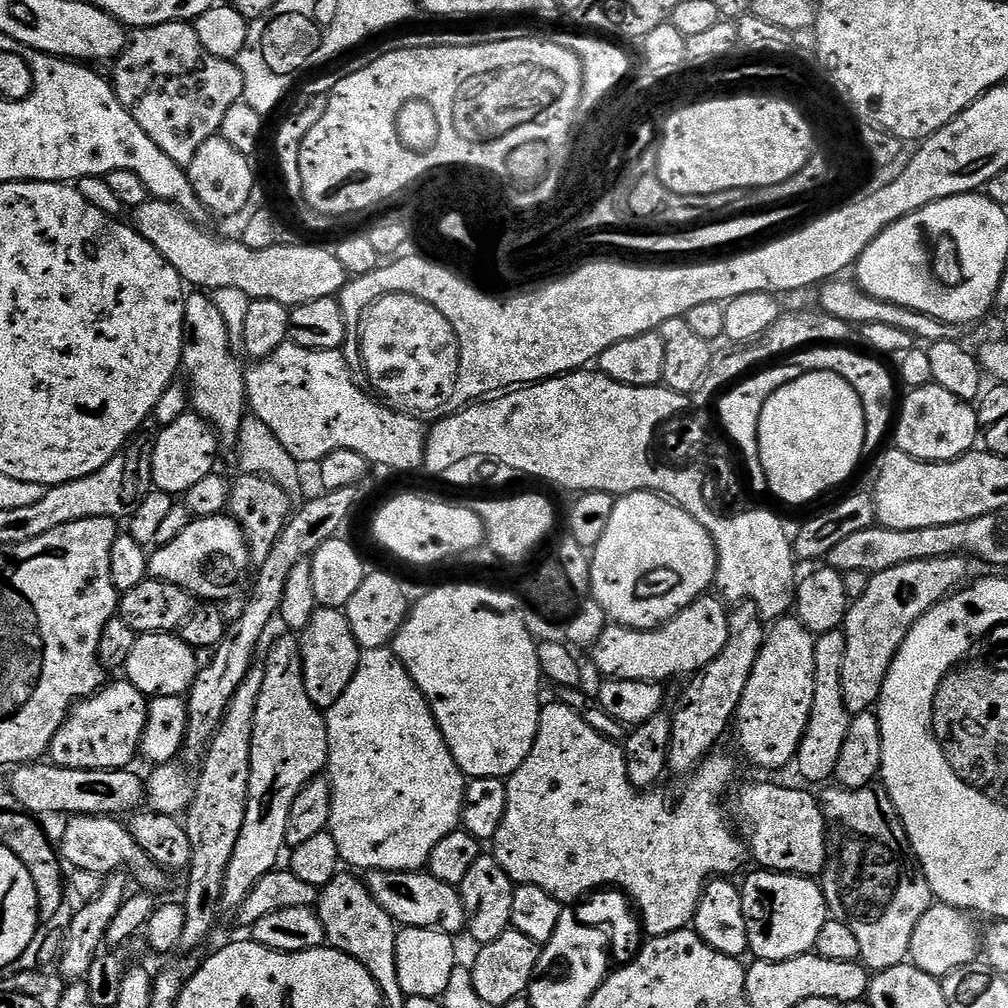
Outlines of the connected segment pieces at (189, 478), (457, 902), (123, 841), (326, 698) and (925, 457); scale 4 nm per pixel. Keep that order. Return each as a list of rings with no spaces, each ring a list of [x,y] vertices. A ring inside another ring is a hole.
[[[189,410],[185,412],[178,422],[170,422],[159,429],[160,437],[155,437],[152,446],[152,483],[159,491],[169,494],[183,494],[190,490],[197,482],[202,482],[217,467],[216,465],[216,443],[218,437],[211,424],[208,424]]]
[[[369,871],[366,883],[374,902],[390,914],[397,925],[406,928],[436,928],[449,934],[463,933],[466,928],[466,910],[457,885],[434,878],[431,872],[378,872]]]
[[[73,816],[66,826],[65,836],[58,843],[58,851],[73,869],[81,872],[99,872],[107,874],[128,869],[131,875],[141,884],[141,889],[152,894],[160,894],[164,888],[165,869],[143,852],[128,833],[127,827],[119,819],[111,816]],[[136,875],[136,876],[135,876]]]
[[[317,607],[309,624],[299,633],[298,639],[306,694],[310,694],[310,702],[314,702],[316,708],[321,710],[332,708],[334,702],[342,698],[342,690],[350,686],[350,678],[354,678],[354,670],[358,670],[362,651],[350,630],[347,611]]]
[[[934,383],[913,388],[907,395],[894,420],[895,447],[925,462],[951,462],[977,447],[976,435],[979,437],[982,431],[977,409],[969,401],[954,398],[950,390]]]

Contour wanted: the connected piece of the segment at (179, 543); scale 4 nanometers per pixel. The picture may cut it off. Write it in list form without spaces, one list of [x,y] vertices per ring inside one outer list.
[[[228,514],[193,519],[174,542],[161,544],[155,551],[148,557],[149,577],[170,582],[204,602],[225,602],[235,594],[236,588],[244,583],[245,587],[250,580],[248,540],[240,525]]]

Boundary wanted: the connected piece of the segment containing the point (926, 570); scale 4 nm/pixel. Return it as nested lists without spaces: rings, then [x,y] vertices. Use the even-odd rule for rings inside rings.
[[[963,554],[906,562],[875,573],[866,586],[866,594],[849,603],[842,629],[846,638],[846,658],[842,662],[842,702],[846,702],[846,710],[853,716],[871,712],[879,704],[882,682],[906,634],[910,634],[914,622],[918,622],[922,614],[945,596],[952,595],[973,575],[968,564],[971,564],[969,557]]]

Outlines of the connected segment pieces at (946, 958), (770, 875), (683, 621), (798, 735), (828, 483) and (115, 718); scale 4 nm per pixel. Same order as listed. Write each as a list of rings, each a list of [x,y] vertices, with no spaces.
[[[933,903],[926,914],[914,926],[914,938],[910,938],[908,955],[910,963],[926,974],[943,978],[954,970],[964,968],[968,964],[977,963],[982,952],[982,932],[974,921],[973,913],[955,908],[949,904]]]
[[[755,870],[745,878],[740,888],[742,914],[746,918],[748,952],[756,960],[789,960],[795,956],[807,956],[815,949],[822,926],[830,919],[830,909],[824,889],[815,879],[792,876],[789,872]]]
[[[705,594],[659,628],[637,630],[609,626],[590,649],[592,664],[601,672],[601,677],[610,680],[669,682],[675,676],[691,677],[718,658],[722,646],[726,646],[728,613],[723,599]]]
[[[789,614],[781,616],[767,629],[764,637],[764,645],[758,654],[758,662],[754,662],[754,670],[750,674],[750,682],[746,682],[746,690],[742,690],[742,702],[738,706],[734,717],[734,732],[736,728],[736,740],[740,743],[740,752],[753,764],[756,768],[784,768],[793,763],[796,759],[796,751],[802,742],[802,734],[808,725],[810,718],[810,710],[814,706],[814,646],[816,645],[816,636],[810,630],[806,630],[806,626],[802,626],[802,622],[797,620],[795,615]]]
[[[806,372],[797,375],[794,382],[782,386],[762,406],[760,419],[760,461],[768,479],[771,495],[788,504],[808,504],[823,492],[836,488],[860,464],[864,451],[864,415],[862,402],[854,394],[854,386],[846,378],[829,372]]]
[[[120,678],[105,683],[94,696],[72,705],[66,722],[54,734],[50,749],[51,763],[69,768],[123,768],[127,769],[132,759],[137,759],[140,739],[148,717],[149,697],[143,696],[127,679]]]

